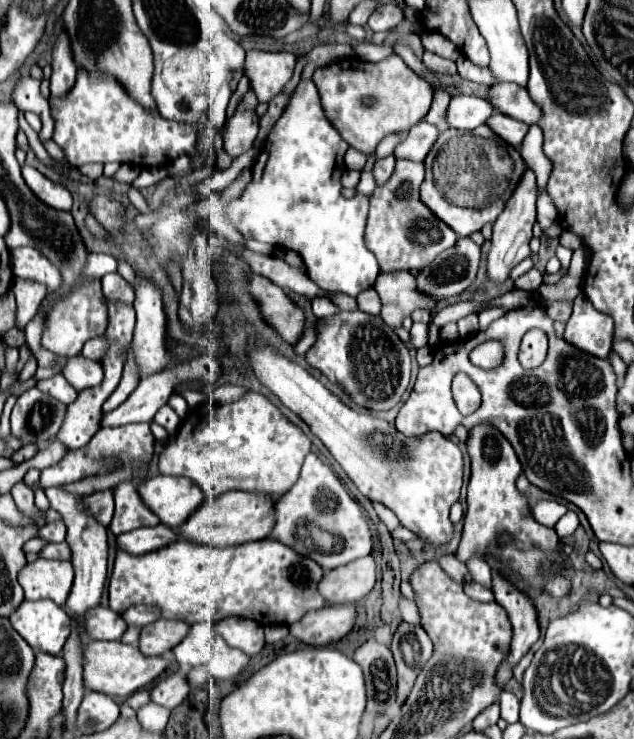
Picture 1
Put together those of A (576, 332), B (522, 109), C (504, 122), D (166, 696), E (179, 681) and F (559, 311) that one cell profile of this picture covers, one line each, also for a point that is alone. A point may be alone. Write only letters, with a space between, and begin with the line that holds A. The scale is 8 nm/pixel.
A
B
C
D E
F

